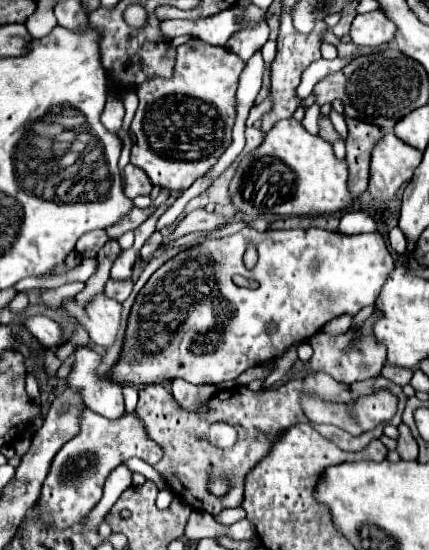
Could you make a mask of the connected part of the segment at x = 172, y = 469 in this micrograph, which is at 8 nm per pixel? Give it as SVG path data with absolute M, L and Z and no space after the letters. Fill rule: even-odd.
M309 374L303 380L289 380L287 384L279 386L277 390L249 390L247 386L237 386L231 390L223 390L219 394L215 394L215 398L211 400L211 414L207 416L197 416L191 412L185 412L175 398L171 396L171 392L161 386L161 384L151 384L139 390L139 404L137 404L137 414L145 424L145 430L149 434L151 440L155 440L163 450L165 450L165 458L161 460L155 468L167 478L173 494L177 494L179 498L187 498L187 502L191 504L193 510L205 510L209 514L219 514L225 508L235 508L243 502L243 480L245 474L271 450L273 442L287 432L291 426L299 424L299 422L309 422L309 418L303 414L301 406L299 406L299 398L301 398L301 390L305 392L315 392L319 394L325 402L353 402L353 398L359 398L363 394L367 394L369 390L380 390L388 388L398 398L397 412L391 419L389 424L399 426L402 423L403 408L407 402L407 396L403 394L403 388L381 375L374 380L365 380L365 382L355 382L355 384L339 384L335 382L329 374ZM216 421L227 422L231 426L237 428L239 432L238 450L234 447L228 449L228 454L221 454L221 448L211 446L211 442L207 440L207 424ZM213 478L227 478L229 484L229 492L225 496L213 496L209 492L209 482Z

